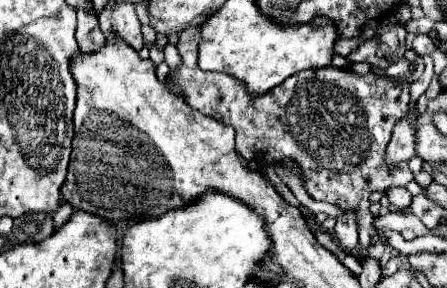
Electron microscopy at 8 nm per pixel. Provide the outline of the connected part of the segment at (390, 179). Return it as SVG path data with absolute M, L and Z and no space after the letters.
M200 27L180 31L176 43L182 63L168 75L168 85L184 93L186 103L204 115L232 125L236 129L236 151L246 161L292 157L300 163L306 175L306 191L316 201L334 203L346 211L354 211L358 229L362 233L362 249L366 249L374 235L386 235L388 229L376 231L372 227L368 197L374 191L390 187L404 187L414 175L406 163L388 167L384 151L390 141L394 125L408 113L410 77L416 63L402 77L378 77L374 73L358 75L352 69L322 67L302 71L274 87L266 95L252 95L246 85L228 73L202 71L198 67Z

